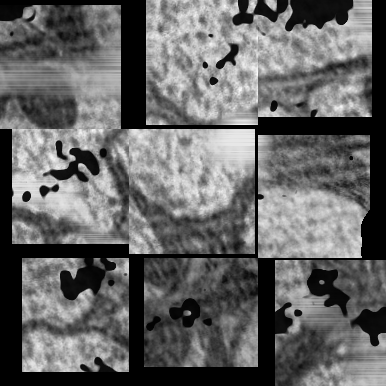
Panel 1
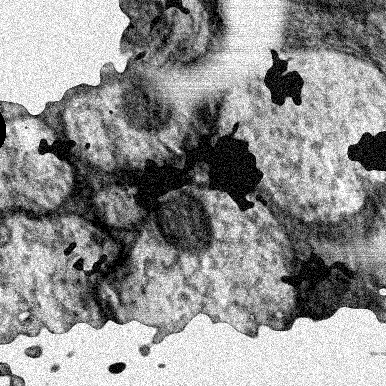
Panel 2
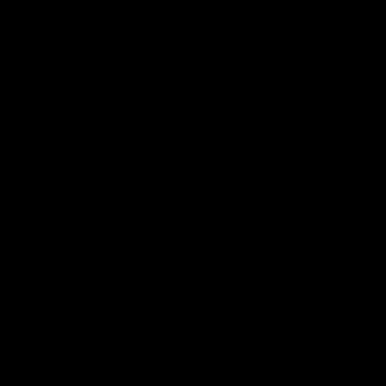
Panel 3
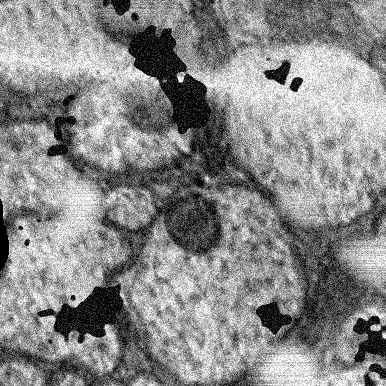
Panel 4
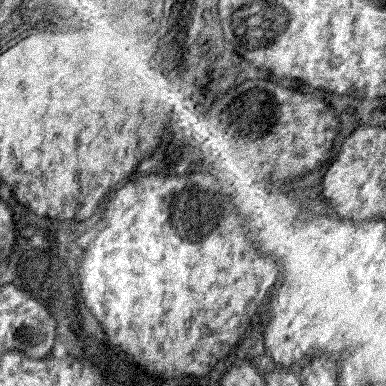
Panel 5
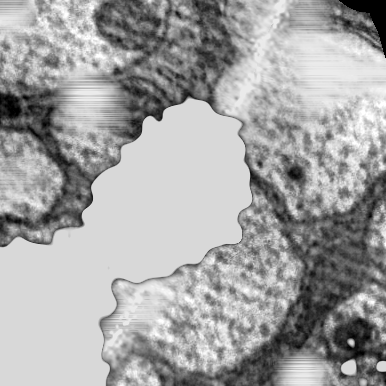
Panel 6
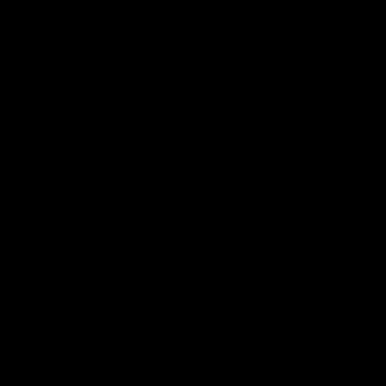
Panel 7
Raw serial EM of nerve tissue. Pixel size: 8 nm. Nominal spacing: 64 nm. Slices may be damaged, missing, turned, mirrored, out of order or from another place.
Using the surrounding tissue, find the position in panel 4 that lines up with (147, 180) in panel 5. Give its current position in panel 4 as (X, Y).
(240, 190)

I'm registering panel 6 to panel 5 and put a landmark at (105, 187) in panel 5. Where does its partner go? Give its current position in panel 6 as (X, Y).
(277, 186)

